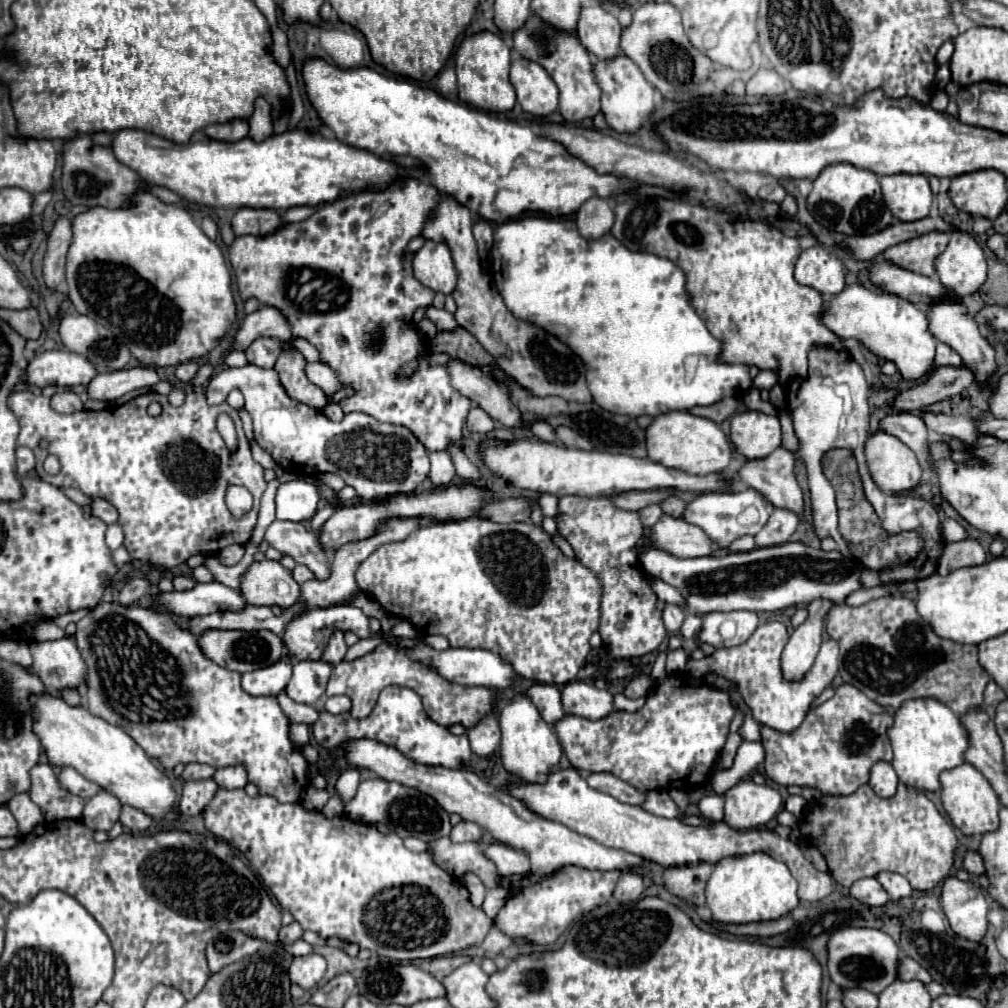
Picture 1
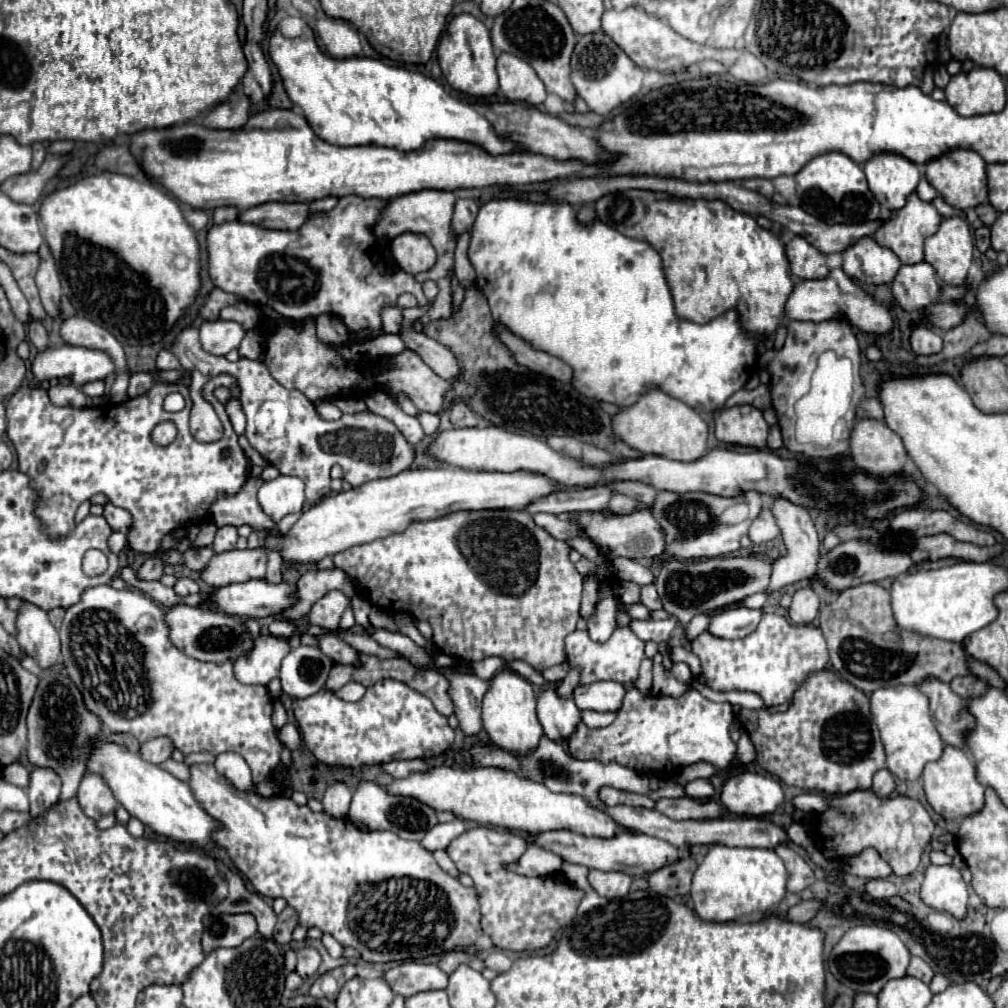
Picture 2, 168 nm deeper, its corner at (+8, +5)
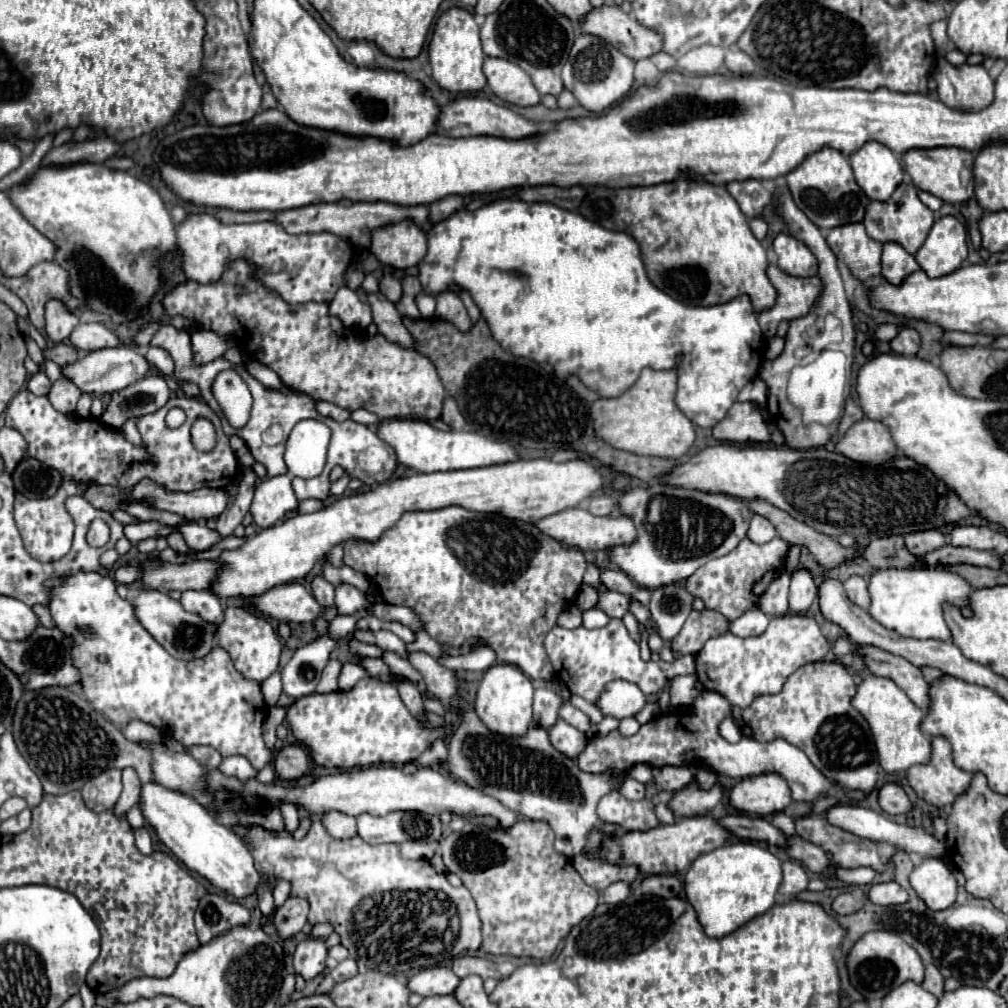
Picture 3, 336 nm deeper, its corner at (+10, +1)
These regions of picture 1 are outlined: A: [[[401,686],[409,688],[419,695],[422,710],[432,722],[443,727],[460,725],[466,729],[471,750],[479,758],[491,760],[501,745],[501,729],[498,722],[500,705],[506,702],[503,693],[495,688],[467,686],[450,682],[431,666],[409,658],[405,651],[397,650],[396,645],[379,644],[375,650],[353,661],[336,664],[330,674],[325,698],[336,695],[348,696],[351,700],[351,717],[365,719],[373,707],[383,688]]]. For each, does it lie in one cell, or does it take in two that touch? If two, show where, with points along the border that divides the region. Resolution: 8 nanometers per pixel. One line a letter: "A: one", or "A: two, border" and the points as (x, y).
A: two, border (497, 709), (483, 717), (466, 731)

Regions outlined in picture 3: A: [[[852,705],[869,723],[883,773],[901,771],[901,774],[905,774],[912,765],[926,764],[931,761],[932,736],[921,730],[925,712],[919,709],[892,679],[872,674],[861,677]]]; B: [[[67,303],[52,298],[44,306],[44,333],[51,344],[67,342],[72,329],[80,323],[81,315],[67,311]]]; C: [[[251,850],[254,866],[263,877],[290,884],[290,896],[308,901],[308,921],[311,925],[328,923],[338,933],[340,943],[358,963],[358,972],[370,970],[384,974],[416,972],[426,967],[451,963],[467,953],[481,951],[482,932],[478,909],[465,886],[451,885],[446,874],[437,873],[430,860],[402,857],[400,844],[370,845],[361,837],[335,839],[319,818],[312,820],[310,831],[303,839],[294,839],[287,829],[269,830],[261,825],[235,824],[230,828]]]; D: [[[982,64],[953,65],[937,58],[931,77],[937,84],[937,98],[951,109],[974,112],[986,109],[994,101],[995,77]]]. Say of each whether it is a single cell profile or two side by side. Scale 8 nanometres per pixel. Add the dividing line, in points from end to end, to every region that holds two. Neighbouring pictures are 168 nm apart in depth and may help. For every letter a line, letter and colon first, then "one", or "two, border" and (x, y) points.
A: one
B: one
C: one
D: one

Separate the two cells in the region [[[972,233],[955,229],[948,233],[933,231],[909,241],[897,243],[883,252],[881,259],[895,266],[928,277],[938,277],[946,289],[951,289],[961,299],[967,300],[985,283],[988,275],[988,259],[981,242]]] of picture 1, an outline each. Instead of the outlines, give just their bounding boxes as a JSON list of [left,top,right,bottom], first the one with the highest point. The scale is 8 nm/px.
[[935,229,988,300],[881,232,949,277]]

